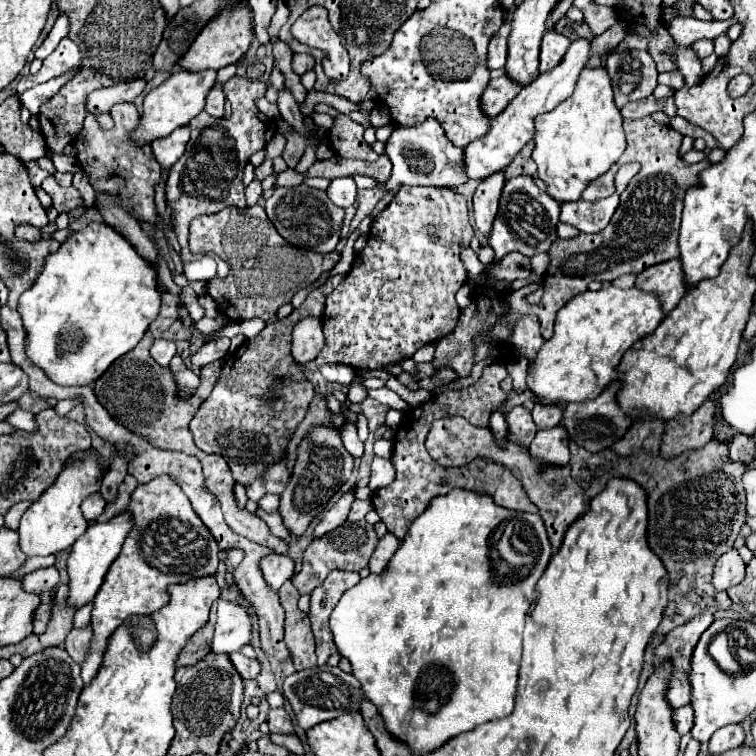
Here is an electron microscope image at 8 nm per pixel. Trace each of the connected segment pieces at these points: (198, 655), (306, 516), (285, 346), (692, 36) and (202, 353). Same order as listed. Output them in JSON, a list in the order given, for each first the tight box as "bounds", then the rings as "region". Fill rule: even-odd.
[{"bounds":[177,601,217,668],"region":[[[215,601],[211,607],[209,620],[205,626],[201,626],[201,630],[195,632],[195,636],[185,644],[185,648],[181,650],[179,658],[177,658],[177,668],[187,666],[187,664],[195,664],[197,660],[201,660],[205,654],[209,654],[209,642],[213,638],[214,628],[217,620],[217,602]]]},{"bounds":[281,426,353,534],"region":[[[313,426],[297,446],[297,460],[293,466],[291,480],[281,494],[281,518],[291,534],[303,534],[309,522],[319,516],[333,494],[349,480],[353,472],[353,456],[345,450],[341,442],[341,434],[333,426]]]},{"bounds":[189,274,343,486],"region":[[[335,274],[321,288],[313,290],[307,296],[307,300],[303,302],[303,306],[309,306],[307,308],[310,310],[309,312],[304,312],[301,305],[294,309],[293,314],[287,318],[275,320],[275,322],[267,324],[257,336],[247,338],[225,360],[217,386],[213,388],[211,396],[205,400],[205,404],[201,404],[199,412],[193,416],[193,420],[189,424],[197,448],[201,448],[207,454],[221,454],[227,460],[235,482],[239,482],[241,486],[257,480],[257,476],[261,476],[261,472],[265,472],[265,468],[269,468],[269,464],[275,464],[277,460],[281,460],[281,456],[285,456],[287,444],[289,444],[295,428],[305,418],[307,406],[312,401],[315,390],[299,367],[293,365],[291,332],[293,326],[302,318],[322,317],[321,308],[322,306],[325,308],[327,296],[325,291],[335,290],[341,280],[343,280],[343,274]],[[277,376],[285,378],[285,388],[279,392],[279,396],[275,400],[271,400],[271,384]],[[277,400],[281,404],[291,404],[295,408],[273,408]]]},{"bounds":[667,18,737,44],"region":[[[677,18],[677,20],[669,22],[667,30],[673,36],[673,40],[677,40],[679,44],[683,44],[683,42],[693,44],[701,38],[717,38],[717,36],[725,34],[733,22],[737,22],[737,20],[733,18],[727,22],[717,22],[717,20],[707,22],[707,20],[699,20],[699,18]]]},{"bounds":[191,338,229,368],"region":[[[219,338],[219,340],[209,340],[203,348],[199,348],[193,356],[191,356],[191,362],[193,366],[201,368],[209,362],[215,362],[215,360],[221,360],[229,350],[229,338]]]}]

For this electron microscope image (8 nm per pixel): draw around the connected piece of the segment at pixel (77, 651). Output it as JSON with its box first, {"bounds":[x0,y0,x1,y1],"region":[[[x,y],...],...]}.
{"bounds":[65,624,93,664],"region":[[[87,624],[87,626],[83,626],[83,628],[73,628],[73,630],[69,632],[69,636],[65,638],[65,650],[69,652],[69,656],[71,656],[77,664],[83,664],[85,656],[89,654],[91,638],[93,638],[93,628],[91,628],[91,624]]]}

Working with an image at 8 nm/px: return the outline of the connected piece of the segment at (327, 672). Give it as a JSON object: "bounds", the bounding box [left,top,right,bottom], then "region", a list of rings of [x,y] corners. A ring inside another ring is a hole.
{"bounds":[283,666,365,730],"region":[[[315,666],[309,670],[295,672],[285,678],[283,682],[283,694],[293,706],[293,712],[297,716],[297,724],[303,730],[313,728],[319,722],[339,718],[349,712],[359,712],[361,702],[365,700],[365,692],[361,692],[361,684],[351,672],[343,672],[341,668],[331,668],[331,666]]]}

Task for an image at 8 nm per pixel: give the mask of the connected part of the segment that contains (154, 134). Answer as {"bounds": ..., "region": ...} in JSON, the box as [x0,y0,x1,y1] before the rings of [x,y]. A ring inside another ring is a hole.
{"bounds":[133,68,217,142],"region":[[[175,68],[173,74],[155,90],[151,90],[145,96],[143,102],[143,116],[139,128],[133,132],[133,140],[141,142],[153,142],[155,138],[163,138],[175,128],[189,124],[191,118],[195,118],[205,108],[205,96],[215,86],[217,70],[201,70],[201,72],[189,72],[185,68]]]}

